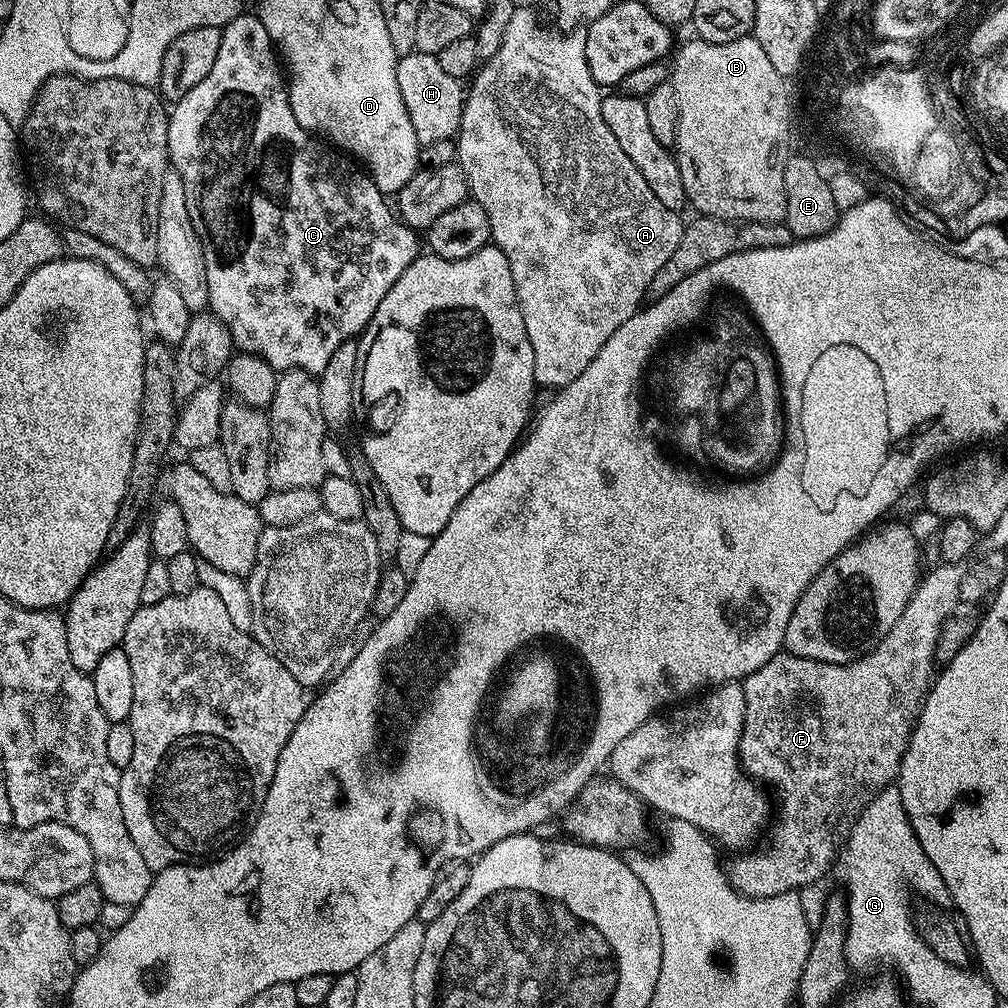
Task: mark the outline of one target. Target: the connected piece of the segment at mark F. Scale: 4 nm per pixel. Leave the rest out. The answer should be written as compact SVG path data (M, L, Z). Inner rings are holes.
M937 563L937 568L932 568L923 573L920 583L916 585L914 594L902 610L902 618L894 622L890 634L878 642L878 646L858 660L852 660L848 664L831 664L830 662L814 662L810 658L798 658L792 652L781 650L766 666L754 670L754 674L746 677L742 683L746 694L746 718L742 722L742 738L740 739L740 766L747 775L761 785L767 786L774 793L774 800L780 805L775 805L774 819L770 824L772 840L765 839L755 850L744 850L726 864L726 875L733 885L741 893L754 896L777 896L783 892L796 892L801 888L816 886L821 883L820 879L832 868L832 863L837 863L838 853L842 848L842 837L849 831L850 825L856 817L865 811L864 808L873 803L876 793L889 787L899 777L900 762L904 759L904 752L908 749L908 739L912 737L914 721L919 713L920 705L924 697L928 695L930 681L933 679L932 664L936 660L936 643L940 637L940 630L947 620L951 620L960 604L958 586L962 586L962 574L964 564Z

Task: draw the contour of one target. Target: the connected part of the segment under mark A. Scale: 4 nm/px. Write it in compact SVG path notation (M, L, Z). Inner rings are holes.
M524 6L517 7L514 18L510 18L510 26L506 26L506 35L502 37L502 46L498 46L498 54L485 61L479 70L471 77L470 83L466 88L464 97L464 109L462 110L462 122L460 130L456 133L454 139L456 142L456 158L464 173L468 178L468 191L471 199L478 202L478 206L482 206L482 210L486 210L486 218L490 218L490 230L492 231L491 243L502 250L502 254L506 254L506 262L510 262L510 274L514 278L514 290L516 297L520 303L522 310L522 318L526 322L526 334L530 338L530 346L534 346L534 378L537 385L541 388L565 388L570 382L574 382L574 378L578 378L578 374L582 374L582 370L586 370L586 366L590 366L590 362L594 362L598 350L602 350L602 345L608 341L610 334L614 334L614 330L618 330L618 326L622 326L622 322L626 322L626 318L630 318L645 303L648 287L654 274L658 274L658 270L666 262L666 258L670 258L670 254L674 254L674 250L678 250L678 242L682 238L686 224L677 213L672 212L666 206L662 206L662 202L654 194L654 190L650 190L650 186L646 186L646 178L642 178L642 174L638 174L638 170L634 166L634 162L630 162L630 158L626 158L626 150L622 150L622 146L618 146L618 138L614 138L614 134L610 134L610 126L606 126L606 121L602 118L602 99L601 85L597 84L596 79L590 74L590 66L586 62L586 38L584 32L580 30L568 30L561 34L559 31L551 30L547 32L544 28L536 25L536 16L530 9Z

